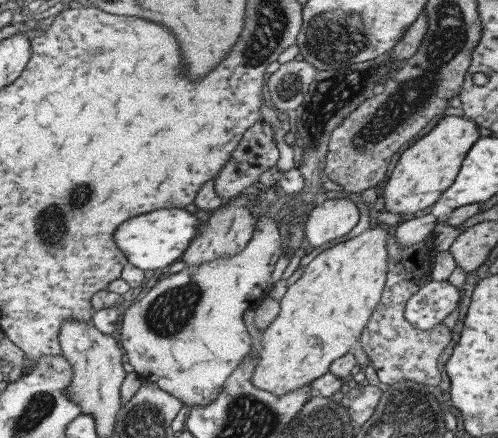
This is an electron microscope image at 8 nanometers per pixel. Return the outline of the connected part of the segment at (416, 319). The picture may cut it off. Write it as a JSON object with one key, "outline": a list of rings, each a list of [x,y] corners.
{"outline":[[[431,280],[408,299],[404,309],[405,319],[417,329],[433,329],[451,311],[455,311],[459,299],[459,289],[449,280]]]}

